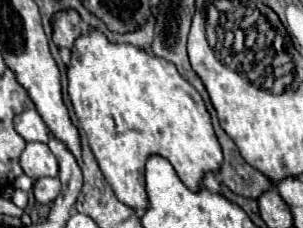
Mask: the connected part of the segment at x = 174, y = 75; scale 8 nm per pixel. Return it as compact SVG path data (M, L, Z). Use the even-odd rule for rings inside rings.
M100 30L82 34L76 38L70 54L68 96L106 182L112 186L118 200L134 210L146 208L144 162L150 154L168 158L176 174L192 190L198 190L198 184L206 172L216 172L216 168L222 164L220 144L216 140L204 100L192 88L192 84L178 74L172 62L158 58L152 52L140 50L132 44L112 44Z

